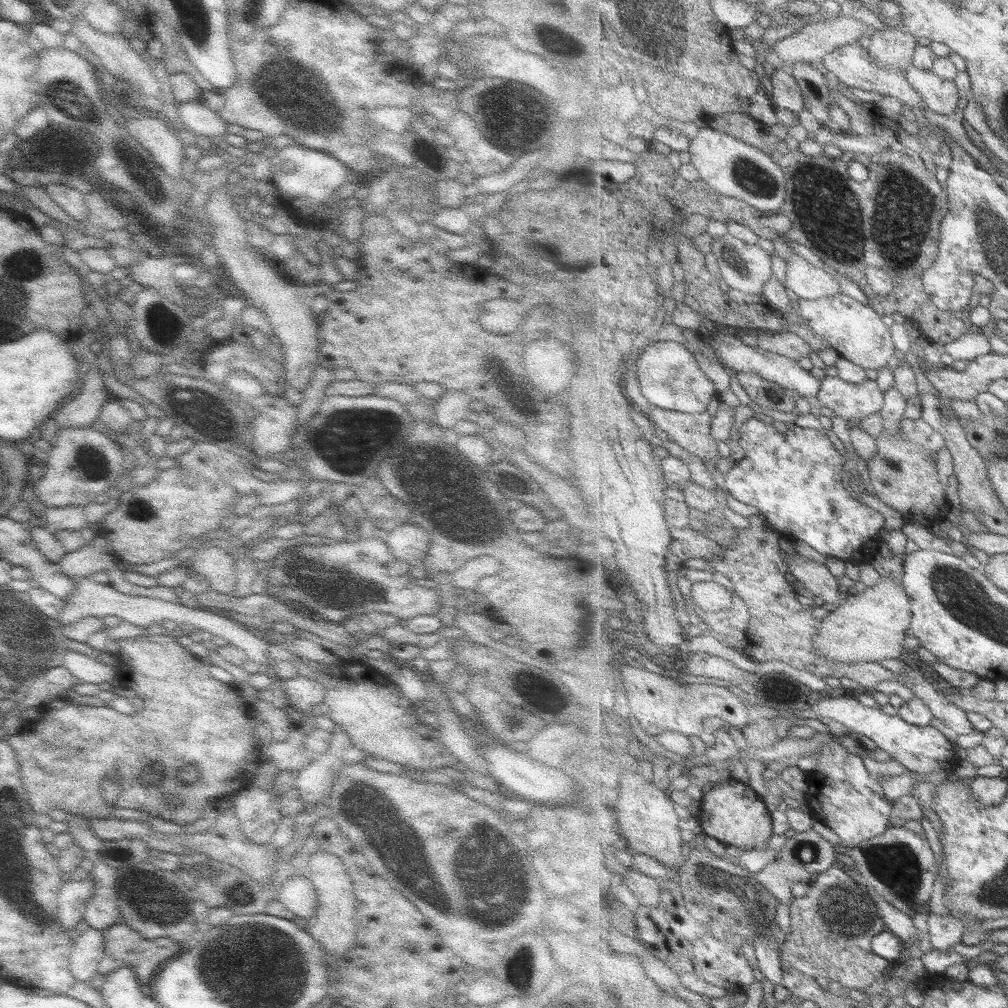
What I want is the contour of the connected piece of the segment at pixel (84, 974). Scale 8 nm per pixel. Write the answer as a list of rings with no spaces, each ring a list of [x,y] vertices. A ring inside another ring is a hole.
[[[89,927],[84,934],[74,935],[70,966],[77,982],[95,983],[95,975],[99,973],[99,964],[103,956],[104,934],[104,929]]]

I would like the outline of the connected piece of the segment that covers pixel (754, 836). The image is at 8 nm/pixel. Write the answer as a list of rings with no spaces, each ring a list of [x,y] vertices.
[[[714,774],[708,785],[708,791],[703,792],[698,820],[704,833],[727,846],[736,846],[742,851],[766,849],[768,842],[774,836],[772,812],[768,808],[756,808],[756,806],[746,808],[746,804],[742,802],[742,788],[746,788],[746,783],[736,782],[734,776],[726,778],[726,775]]]

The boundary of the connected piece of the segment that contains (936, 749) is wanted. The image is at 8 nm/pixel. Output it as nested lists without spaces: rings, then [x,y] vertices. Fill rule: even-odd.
[[[850,693],[838,698],[822,698],[820,702],[812,704],[812,710],[824,714],[826,718],[835,720],[845,725],[850,731],[850,738],[856,735],[865,735],[878,744],[894,759],[902,762],[909,771],[916,772],[921,776],[930,772],[947,771],[954,774],[961,759],[956,754],[950,740],[934,726],[920,727],[908,723],[899,716],[891,716],[881,708],[864,706],[860,700],[856,700]]]

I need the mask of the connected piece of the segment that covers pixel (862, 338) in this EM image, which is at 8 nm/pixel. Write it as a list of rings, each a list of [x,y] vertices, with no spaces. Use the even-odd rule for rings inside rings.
[[[843,292],[820,300],[799,299],[801,319],[823,337],[831,348],[845,359],[866,368],[880,371],[895,358],[896,346],[892,338],[891,327],[884,323],[883,313],[871,305],[863,304]]]

